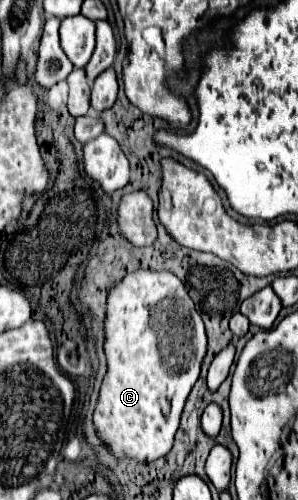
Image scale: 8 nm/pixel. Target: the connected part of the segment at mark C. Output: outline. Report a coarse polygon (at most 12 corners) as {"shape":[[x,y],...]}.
{"shape":[[176,274],[110,288],[92,424],[170,452],[208,340]]}

